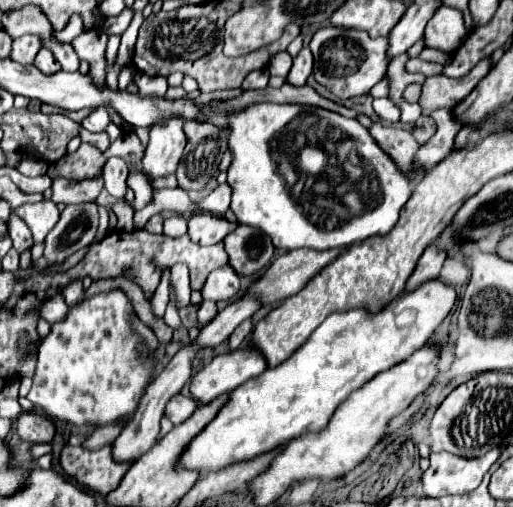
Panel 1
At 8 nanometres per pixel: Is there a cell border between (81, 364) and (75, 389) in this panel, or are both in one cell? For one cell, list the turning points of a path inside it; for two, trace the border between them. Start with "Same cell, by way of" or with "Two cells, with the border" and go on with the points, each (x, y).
Same cell, by way of (81, 377)

